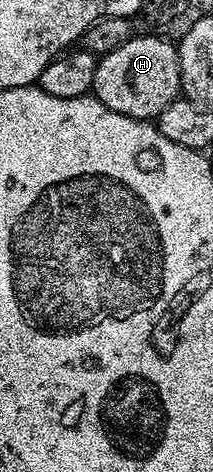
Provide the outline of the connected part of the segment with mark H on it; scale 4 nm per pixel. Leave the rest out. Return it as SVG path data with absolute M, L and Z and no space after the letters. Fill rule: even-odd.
M134 35L118 51L110 51L96 62L91 92L110 111L139 121L159 118L170 103L181 96L180 68L176 45L167 37Z

